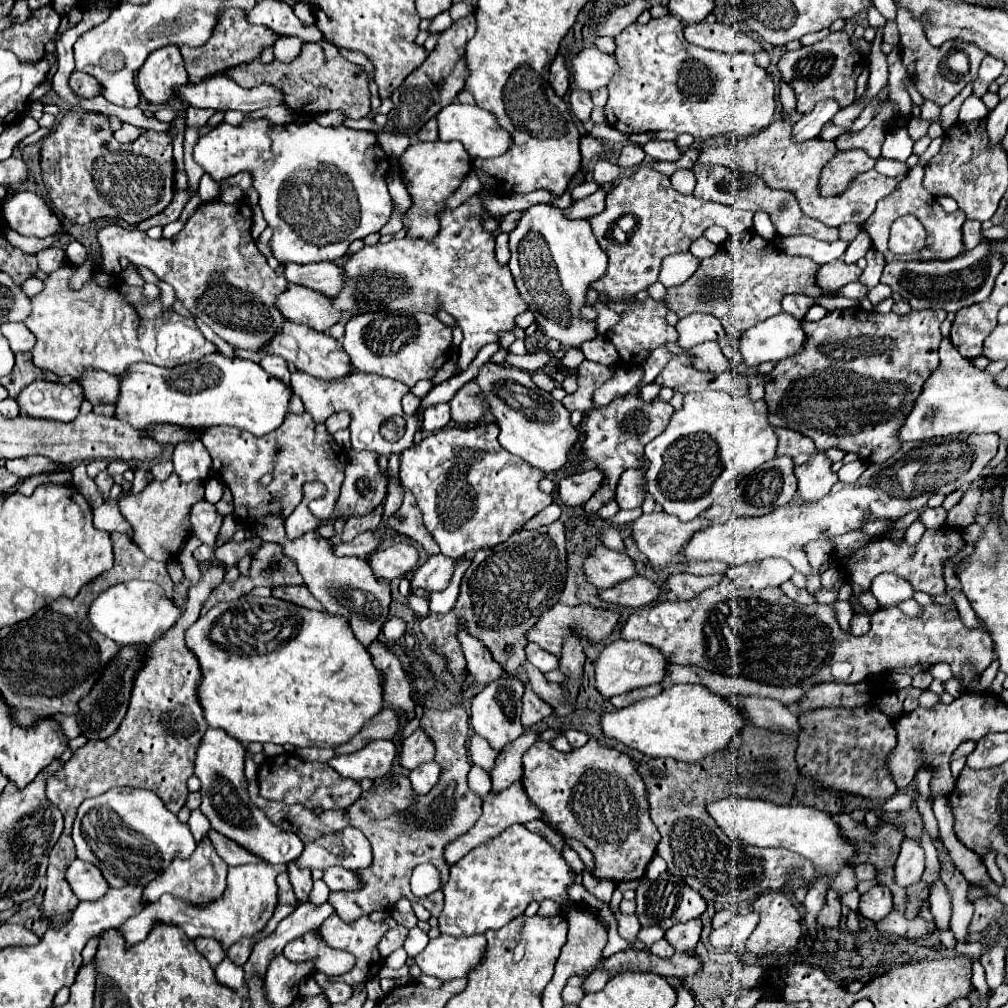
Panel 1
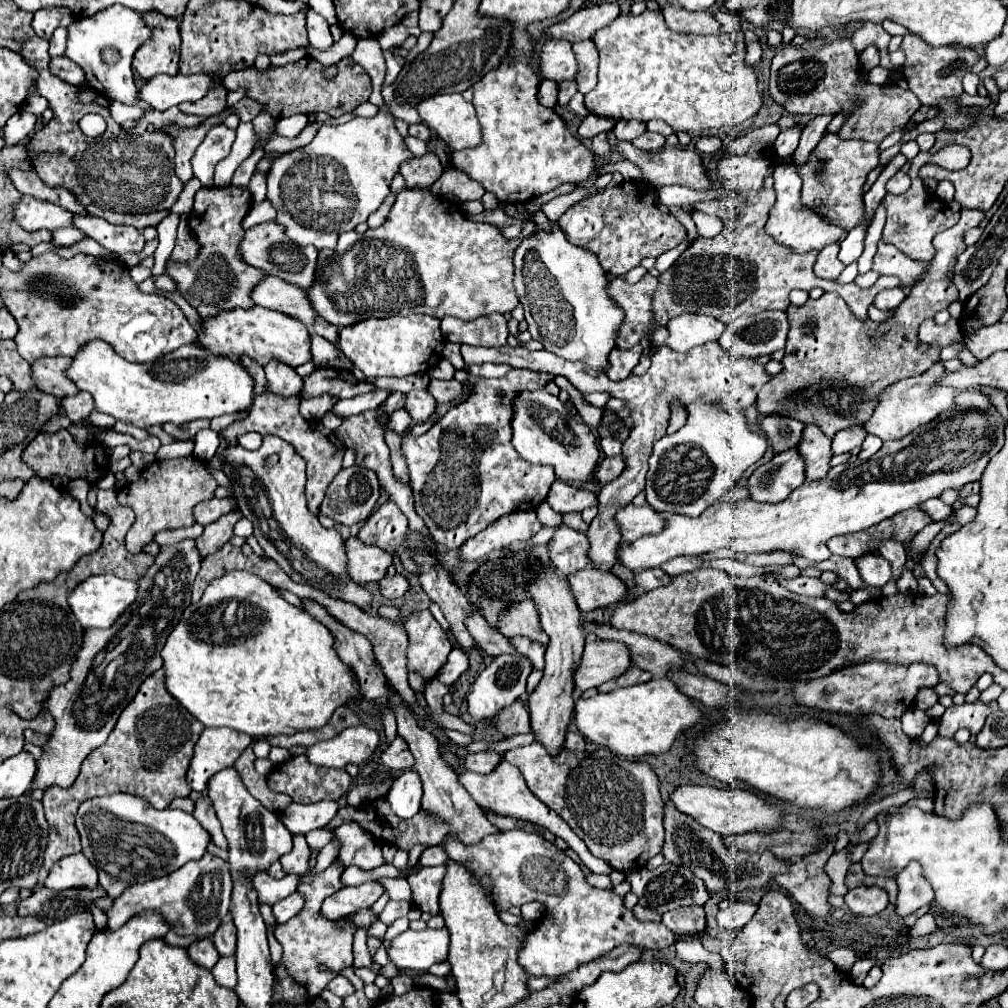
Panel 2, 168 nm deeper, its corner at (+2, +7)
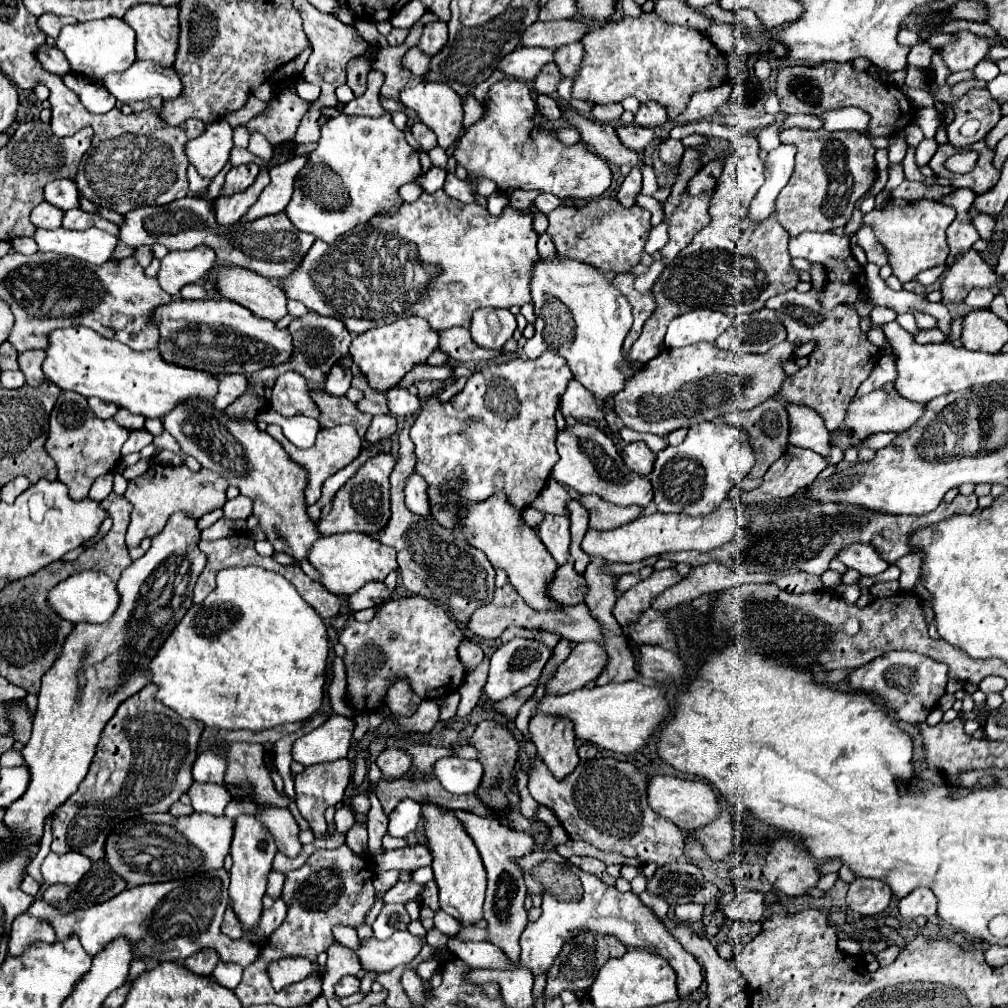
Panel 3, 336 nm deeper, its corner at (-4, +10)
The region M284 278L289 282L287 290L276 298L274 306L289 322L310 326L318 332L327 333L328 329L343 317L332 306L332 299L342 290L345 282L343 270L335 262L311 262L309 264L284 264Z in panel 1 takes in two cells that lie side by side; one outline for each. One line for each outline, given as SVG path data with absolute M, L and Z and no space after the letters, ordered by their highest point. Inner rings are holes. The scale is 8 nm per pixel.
M311 262L309 264L284 264L284 278L291 284L308 287L319 294L334 299L345 282L343 270L335 262Z
M289 283L287 290L276 298L274 306L285 320L308 325L324 333L343 317L332 306L331 298L298 284Z

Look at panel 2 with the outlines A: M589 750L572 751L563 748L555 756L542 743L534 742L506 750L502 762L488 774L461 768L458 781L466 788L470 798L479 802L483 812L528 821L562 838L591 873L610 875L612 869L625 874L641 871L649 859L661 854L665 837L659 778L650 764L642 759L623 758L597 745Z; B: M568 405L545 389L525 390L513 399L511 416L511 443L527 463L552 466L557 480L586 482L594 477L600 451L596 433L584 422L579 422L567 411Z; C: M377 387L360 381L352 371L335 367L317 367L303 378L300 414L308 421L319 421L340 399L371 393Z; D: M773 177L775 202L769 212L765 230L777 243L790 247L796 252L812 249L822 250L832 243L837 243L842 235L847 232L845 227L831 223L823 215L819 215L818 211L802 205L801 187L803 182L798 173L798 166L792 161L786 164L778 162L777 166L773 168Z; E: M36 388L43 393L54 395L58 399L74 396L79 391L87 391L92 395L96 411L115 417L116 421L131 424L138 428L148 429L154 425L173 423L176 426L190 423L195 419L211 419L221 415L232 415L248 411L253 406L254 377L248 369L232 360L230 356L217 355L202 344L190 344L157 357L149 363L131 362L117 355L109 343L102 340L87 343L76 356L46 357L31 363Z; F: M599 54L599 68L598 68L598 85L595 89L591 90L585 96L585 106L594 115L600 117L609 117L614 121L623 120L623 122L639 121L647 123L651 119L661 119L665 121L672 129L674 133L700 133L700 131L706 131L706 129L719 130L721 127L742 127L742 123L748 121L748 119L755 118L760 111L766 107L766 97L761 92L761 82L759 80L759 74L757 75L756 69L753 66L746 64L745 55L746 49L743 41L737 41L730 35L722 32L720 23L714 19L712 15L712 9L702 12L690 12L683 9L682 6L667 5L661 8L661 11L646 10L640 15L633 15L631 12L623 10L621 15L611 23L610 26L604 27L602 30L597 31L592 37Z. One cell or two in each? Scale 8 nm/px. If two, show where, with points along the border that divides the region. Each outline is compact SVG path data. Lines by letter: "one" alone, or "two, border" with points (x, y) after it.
A: two, border (503, 760), (513, 764), (527, 787), (583, 840), (594, 855), (613, 868)
B: one
C: two, border (301, 398), (311, 398), (326, 393), (339, 399)
D: one
E: two, border (73, 358), (66, 373), (80, 389)
F: two, border (661, 11), (664, 22), (676, 32), (684, 34), (718, 34), (722, 32)

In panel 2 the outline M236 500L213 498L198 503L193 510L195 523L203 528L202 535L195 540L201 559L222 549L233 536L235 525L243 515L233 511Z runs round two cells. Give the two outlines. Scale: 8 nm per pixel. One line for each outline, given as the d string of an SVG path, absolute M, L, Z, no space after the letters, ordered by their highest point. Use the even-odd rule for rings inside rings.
M213 498L198 503L193 510L195 523L202 528L206 525L217 521L219 517L232 511L236 506L236 500L229 498Z
M232 510L219 517L217 521L206 525L203 528L202 535L195 540L199 557L201 559L206 558L222 549L232 538L236 522L242 517L241 512Z

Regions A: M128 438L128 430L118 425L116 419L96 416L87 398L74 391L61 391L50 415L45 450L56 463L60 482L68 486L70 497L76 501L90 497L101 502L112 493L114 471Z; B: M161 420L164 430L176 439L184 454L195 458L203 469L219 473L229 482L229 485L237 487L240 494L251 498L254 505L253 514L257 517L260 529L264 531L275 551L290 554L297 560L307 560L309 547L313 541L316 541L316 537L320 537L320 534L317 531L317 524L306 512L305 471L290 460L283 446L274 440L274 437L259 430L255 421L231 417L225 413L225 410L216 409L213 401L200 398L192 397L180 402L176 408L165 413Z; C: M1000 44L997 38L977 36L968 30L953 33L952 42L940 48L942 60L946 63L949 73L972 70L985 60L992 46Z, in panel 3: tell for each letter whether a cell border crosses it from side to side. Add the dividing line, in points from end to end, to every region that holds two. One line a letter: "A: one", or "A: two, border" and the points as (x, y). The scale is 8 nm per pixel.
A: two, border (113, 472), (108, 471), (100, 475), (91, 484), (88, 496)
B: one
C: one

